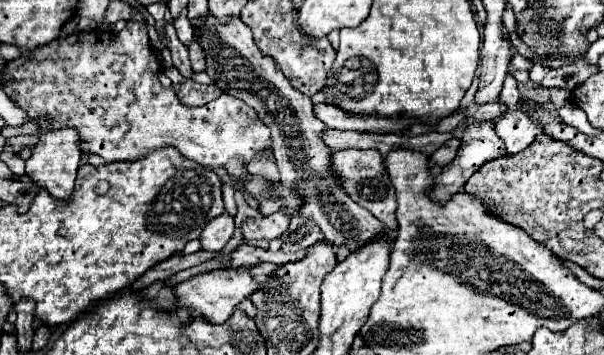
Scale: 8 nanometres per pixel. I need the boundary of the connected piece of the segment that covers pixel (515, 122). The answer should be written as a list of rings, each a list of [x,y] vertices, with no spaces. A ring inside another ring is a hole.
[[[506,76],[502,90],[512,90],[514,94],[502,94],[502,98],[508,102],[508,112],[504,118],[500,118],[496,122],[496,134],[502,138],[502,142],[506,144],[508,154],[518,154],[524,148],[528,148],[532,144],[532,140],[542,134],[542,124],[534,118],[530,118],[526,112],[518,110],[518,84],[514,80],[514,76]]]

